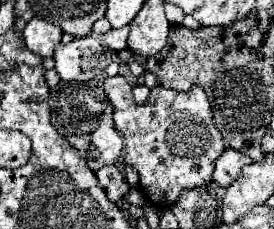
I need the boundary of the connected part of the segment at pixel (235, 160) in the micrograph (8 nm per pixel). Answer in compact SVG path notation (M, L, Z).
M226 149L218 159L216 159L216 169L214 169L214 181L222 187L228 187L236 177L240 177L240 171L244 165L252 163L252 159L236 149Z

